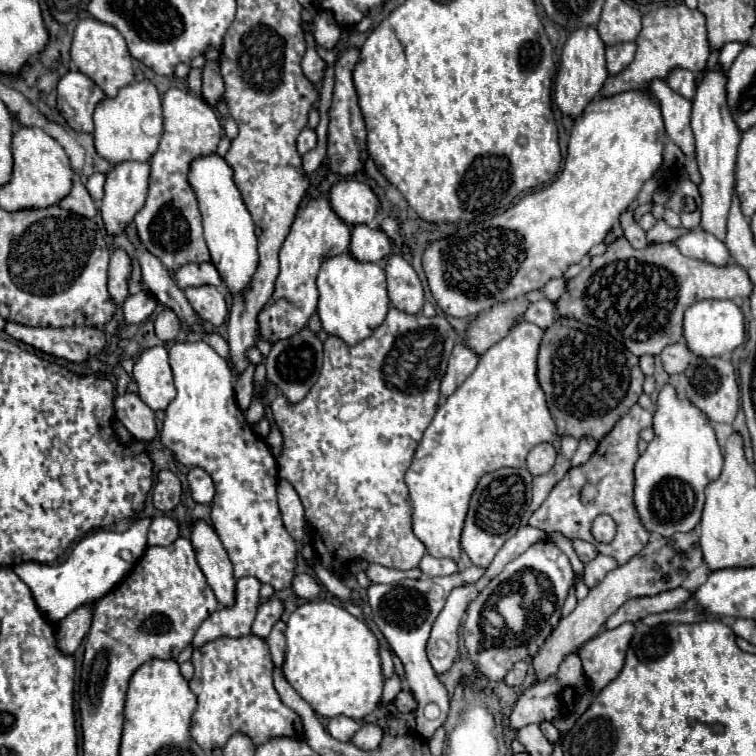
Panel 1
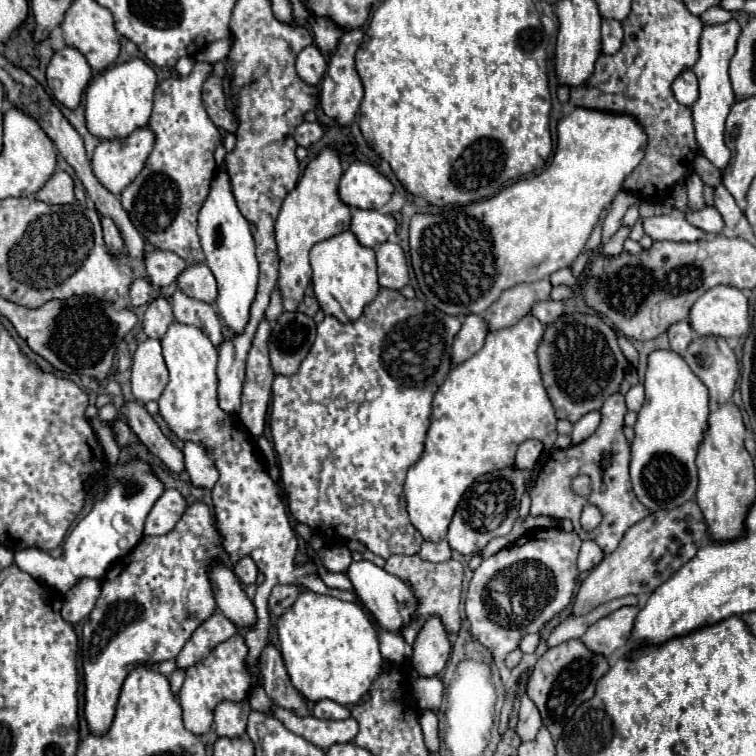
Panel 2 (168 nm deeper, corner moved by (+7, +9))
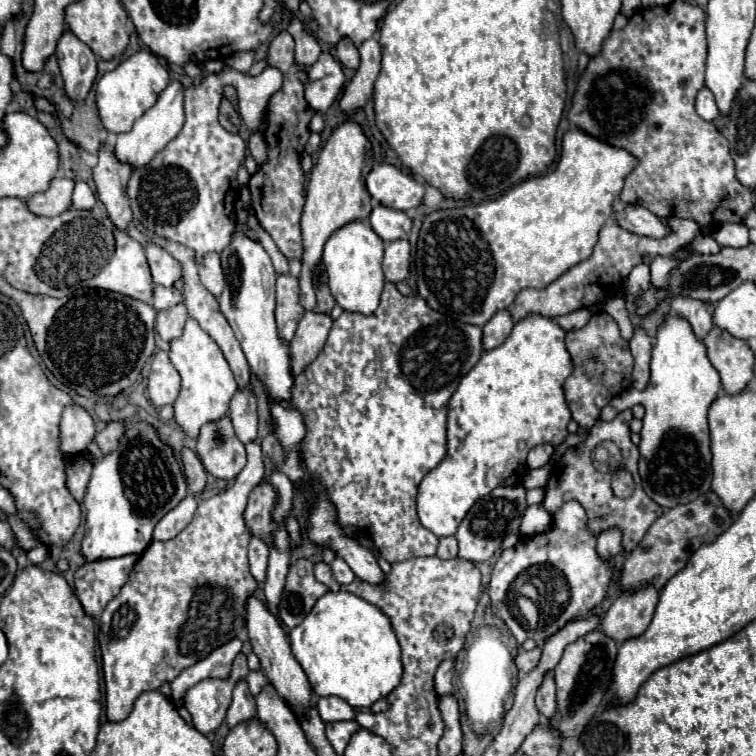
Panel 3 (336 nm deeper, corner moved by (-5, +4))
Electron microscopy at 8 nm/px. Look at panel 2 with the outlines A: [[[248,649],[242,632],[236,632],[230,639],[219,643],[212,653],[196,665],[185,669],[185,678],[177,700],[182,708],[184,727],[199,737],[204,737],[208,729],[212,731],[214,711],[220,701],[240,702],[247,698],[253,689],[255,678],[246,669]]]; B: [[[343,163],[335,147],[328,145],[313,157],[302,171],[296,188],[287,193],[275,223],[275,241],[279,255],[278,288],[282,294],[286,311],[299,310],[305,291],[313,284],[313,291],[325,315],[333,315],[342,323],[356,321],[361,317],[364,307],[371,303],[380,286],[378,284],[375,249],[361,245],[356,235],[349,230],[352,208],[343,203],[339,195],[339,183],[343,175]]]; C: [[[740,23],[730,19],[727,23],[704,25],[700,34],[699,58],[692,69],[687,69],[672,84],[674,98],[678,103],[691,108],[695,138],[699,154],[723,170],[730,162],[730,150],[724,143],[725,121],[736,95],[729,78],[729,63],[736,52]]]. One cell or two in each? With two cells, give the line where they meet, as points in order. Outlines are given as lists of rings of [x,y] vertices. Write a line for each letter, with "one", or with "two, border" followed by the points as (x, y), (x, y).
A: one
B: two, border (348, 230), (319, 240), (309, 249), (311, 283)
C: two, border (691, 69), (698, 83), (698, 95), (691, 107)

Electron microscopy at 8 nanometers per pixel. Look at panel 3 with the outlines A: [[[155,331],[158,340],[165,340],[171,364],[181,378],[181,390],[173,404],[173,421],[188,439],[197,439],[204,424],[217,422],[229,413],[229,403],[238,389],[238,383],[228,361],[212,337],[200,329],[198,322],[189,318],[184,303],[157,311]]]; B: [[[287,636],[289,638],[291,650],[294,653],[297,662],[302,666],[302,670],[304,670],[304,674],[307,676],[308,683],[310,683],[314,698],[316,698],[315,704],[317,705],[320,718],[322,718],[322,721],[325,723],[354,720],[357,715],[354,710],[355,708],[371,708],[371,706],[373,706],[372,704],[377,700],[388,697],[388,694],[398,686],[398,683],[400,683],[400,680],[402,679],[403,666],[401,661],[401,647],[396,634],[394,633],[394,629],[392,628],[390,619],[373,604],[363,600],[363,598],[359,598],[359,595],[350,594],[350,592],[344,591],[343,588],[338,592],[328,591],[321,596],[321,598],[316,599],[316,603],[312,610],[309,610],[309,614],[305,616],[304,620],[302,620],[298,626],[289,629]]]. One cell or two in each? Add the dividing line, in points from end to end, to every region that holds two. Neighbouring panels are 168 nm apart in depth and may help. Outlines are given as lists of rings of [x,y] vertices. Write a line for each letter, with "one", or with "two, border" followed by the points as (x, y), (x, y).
A: two, border (188, 317), (184, 322), (181, 334), (166, 344)
B: two, border (316, 698), (325, 695), (336, 695), (354, 708)

